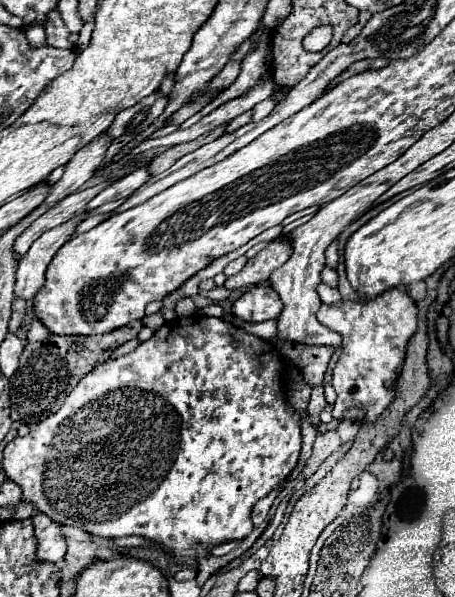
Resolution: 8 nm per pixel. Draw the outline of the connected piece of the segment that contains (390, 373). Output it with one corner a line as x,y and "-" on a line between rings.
388,288
386,292
382,292
374,298
366,298
366,300
358,300
358,302
340,300
338,304
330,304
330,306
322,304
320,306
318,320
342,336
342,354
332,370
332,384
338,394
338,400
332,406
336,420
350,418
356,424
362,424
362,422
372,424
386,410
386,406
394,400
394,388
386,388
384,382
396,378
396,370
404,362
406,344
416,330
416,314
418,314
418,310
416,310
414,300
402,288

